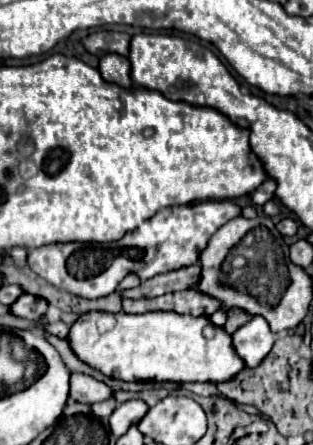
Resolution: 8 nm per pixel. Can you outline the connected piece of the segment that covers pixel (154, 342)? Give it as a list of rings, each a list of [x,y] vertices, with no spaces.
[[[86,312],[86,314],[78,316],[78,320],[76,320],[76,322],[72,324],[72,328],[70,328],[68,342],[70,342],[70,346],[72,346],[72,352],[74,352],[82,362],[86,362],[86,364],[92,366],[94,370],[102,372],[104,376],[110,376],[110,378],[116,378],[116,380],[124,380],[124,382],[214,382],[214,384],[216,384],[216,382],[226,382],[226,380],[230,380],[234,374],[238,374],[238,372],[244,368],[242,360],[236,356],[236,352],[234,352],[234,348],[232,348],[232,338],[230,338],[230,334],[224,332],[224,328],[218,328],[218,330],[214,332],[214,346],[216,346],[216,338],[218,338],[218,354],[212,352],[212,350],[208,350],[208,348],[210,348],[210,338],[206,338],[206,336],[202,334],[202,330],[210,324],[210,320],[208,320],[206,316],[194,318],[194,316],[182,316],[182,314],[176,314],[176,312],[146,312],[146,314],[126,314],[126,312],[118,312],[118,314],[114,314],[114,328],[102,328],[102,324],[100,324],[102,316],[104,316],[104,312]]]

